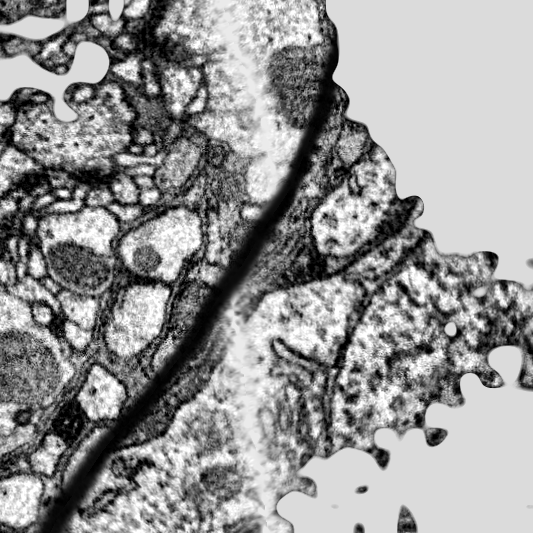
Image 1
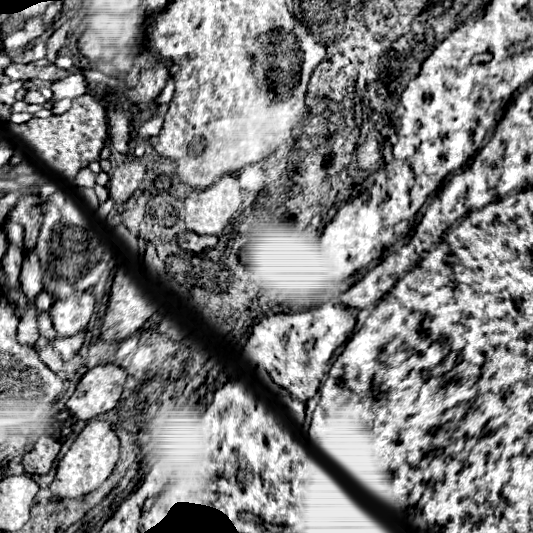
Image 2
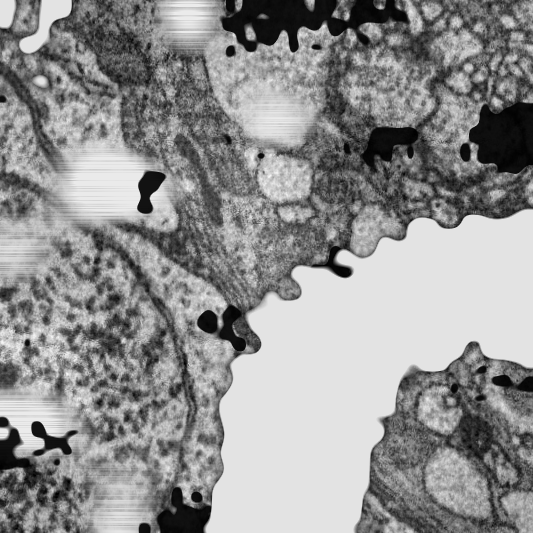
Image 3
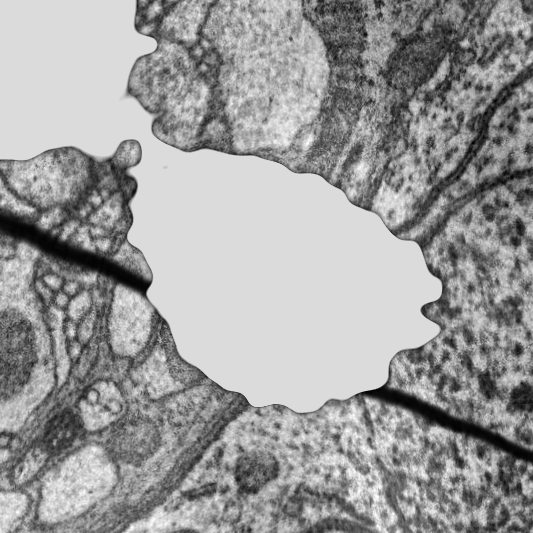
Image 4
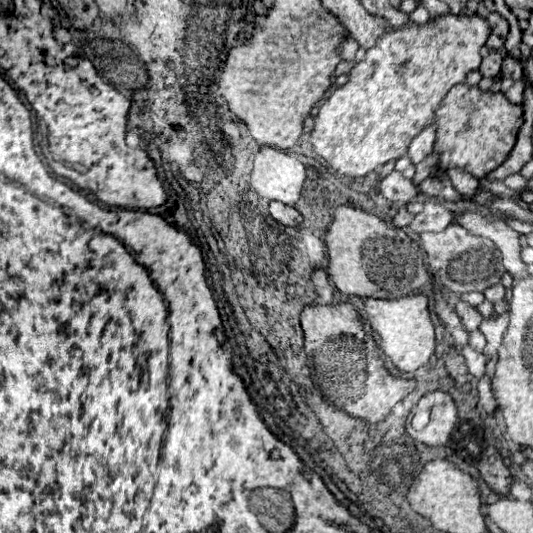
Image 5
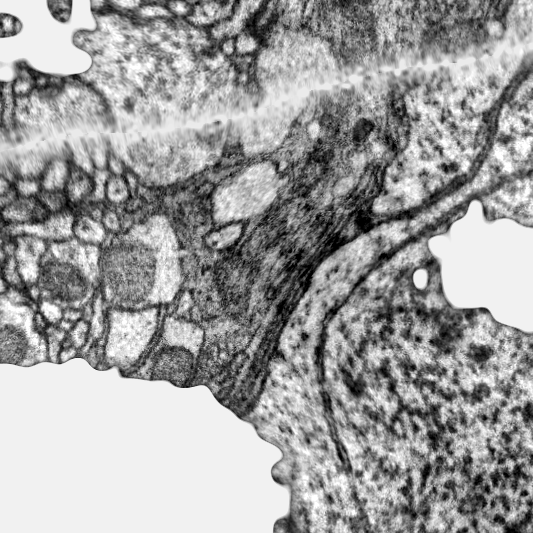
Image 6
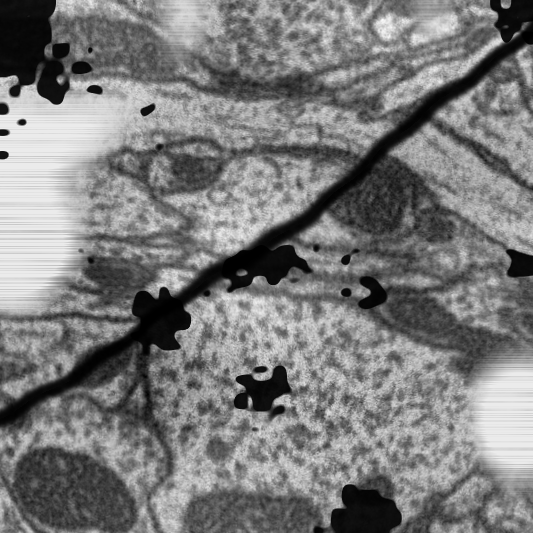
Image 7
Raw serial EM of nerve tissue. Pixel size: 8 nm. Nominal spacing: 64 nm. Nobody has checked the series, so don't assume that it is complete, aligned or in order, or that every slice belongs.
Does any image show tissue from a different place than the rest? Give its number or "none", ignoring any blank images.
7

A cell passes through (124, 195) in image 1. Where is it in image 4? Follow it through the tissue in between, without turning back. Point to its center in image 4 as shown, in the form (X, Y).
(110, 211)

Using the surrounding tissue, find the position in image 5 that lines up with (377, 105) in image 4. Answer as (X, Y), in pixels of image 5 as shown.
(163, 104)

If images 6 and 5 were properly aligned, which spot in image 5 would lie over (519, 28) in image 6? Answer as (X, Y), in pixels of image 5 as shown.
(34, 32)

